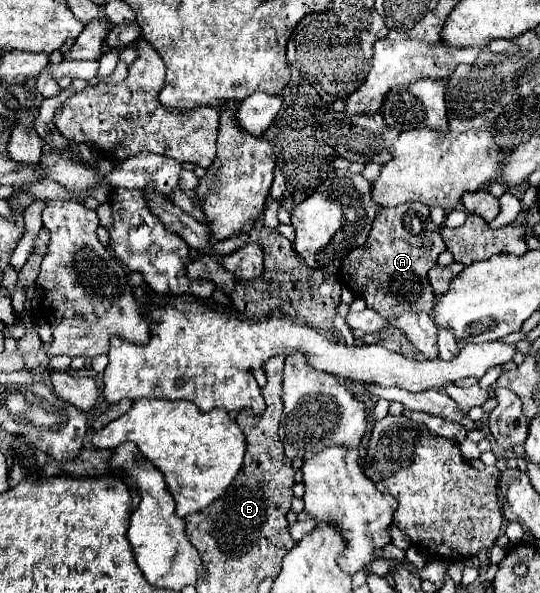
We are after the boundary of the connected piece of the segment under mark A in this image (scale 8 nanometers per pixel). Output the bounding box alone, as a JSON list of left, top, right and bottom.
[340,203,444,317]

